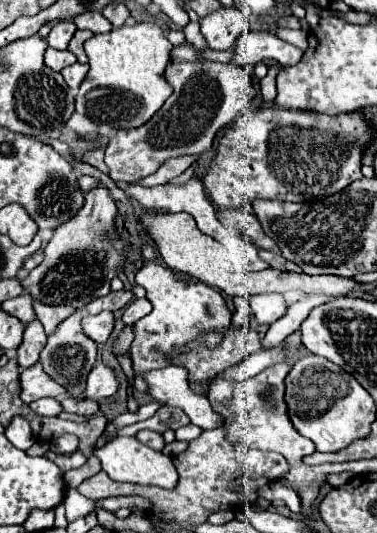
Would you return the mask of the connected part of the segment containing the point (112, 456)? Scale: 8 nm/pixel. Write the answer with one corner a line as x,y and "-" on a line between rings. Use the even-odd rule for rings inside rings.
115,437
101,449
95,449
93,455
101,461
103,471
107,471
107,475
115,481
127,481
127,483
137,483
137,485
157,485
163,489
171,489
177,483
177,471
171,457
143,445
135,437

